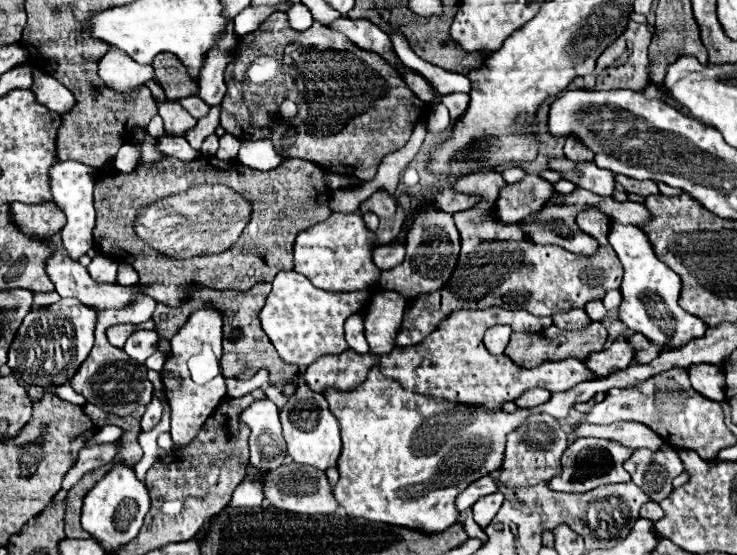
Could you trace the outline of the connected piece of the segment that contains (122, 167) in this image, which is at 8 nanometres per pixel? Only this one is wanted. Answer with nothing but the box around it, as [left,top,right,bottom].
[115,142,141,173]

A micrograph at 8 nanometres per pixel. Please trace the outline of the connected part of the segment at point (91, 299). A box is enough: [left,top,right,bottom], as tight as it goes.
[47,250,147,308]

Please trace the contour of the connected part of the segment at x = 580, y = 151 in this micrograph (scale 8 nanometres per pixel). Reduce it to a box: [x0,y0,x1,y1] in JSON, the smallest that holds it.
[565,138,593,162]

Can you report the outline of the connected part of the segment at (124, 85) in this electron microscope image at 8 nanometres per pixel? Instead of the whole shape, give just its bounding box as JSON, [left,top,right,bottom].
[97,48,155,96]

